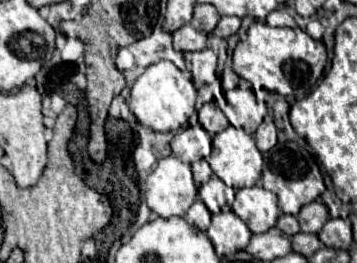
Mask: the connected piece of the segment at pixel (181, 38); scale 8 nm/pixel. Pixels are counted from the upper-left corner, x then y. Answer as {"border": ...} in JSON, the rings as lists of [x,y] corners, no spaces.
{"border":[[[190,24],[182,26],[180,30],[176,30],[172,34],[174,38],[174,48],[180,52],[188,52],[188,50],[204,50],[206,48],[206,34],[194,30]]]}

